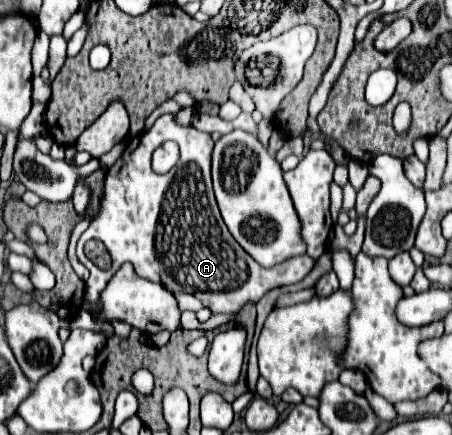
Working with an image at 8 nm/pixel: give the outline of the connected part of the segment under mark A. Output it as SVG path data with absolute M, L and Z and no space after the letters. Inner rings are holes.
M163 114L149 130L131 138L129 148L107 170L99 214L77 242L77 258L91 272L85 282L87 304L101 302L101 292L125 262L133 264L137 276L159 282L173 292L179 310L197 312L199 308L209 308L213 314L235 314L245 302L257 302L271 288L295 284L309 274L315 260L307 254L293 256L273 268L263 268L229 234L211 186L213 144L209 134L193 126L175 124L171 114ZM167 140L177 142L181 154L167 174L157 174L151 168L151 154ZM91 238L105 244L113 258L111 270L99 270L83 254L83 244Z

